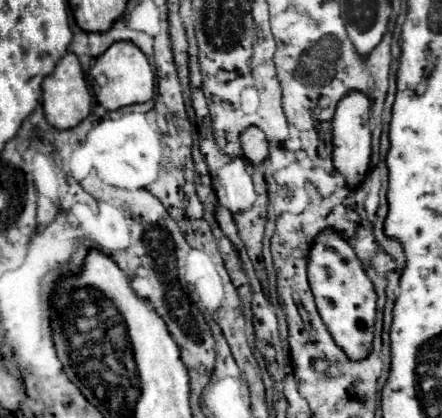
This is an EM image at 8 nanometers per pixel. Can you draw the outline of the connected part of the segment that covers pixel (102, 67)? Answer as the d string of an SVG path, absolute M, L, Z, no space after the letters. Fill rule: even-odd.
M128 41L114 43L104 55L100 55L90 69L88 79L92 83L98 103L108 111L116 111L132 103L146 103L155 94L156 76L146 55L134 43L128 43Z

